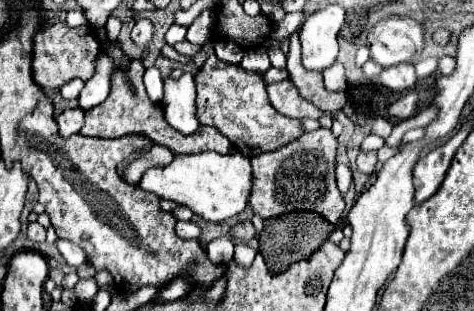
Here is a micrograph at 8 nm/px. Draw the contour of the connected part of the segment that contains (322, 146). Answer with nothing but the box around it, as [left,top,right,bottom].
[250,128,344,224]

